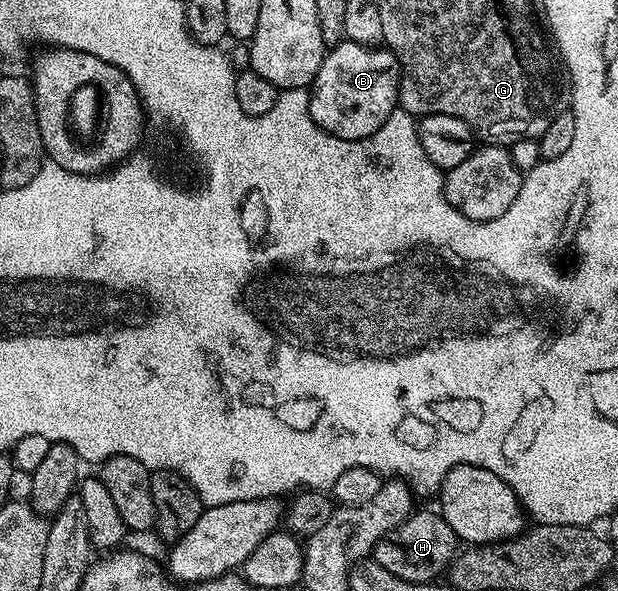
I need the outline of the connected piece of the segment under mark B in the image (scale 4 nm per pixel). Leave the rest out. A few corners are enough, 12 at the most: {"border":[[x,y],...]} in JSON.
{"border":[[346,41],[324,54],[311,116],[364,139],[399,102],[399,62]]}

